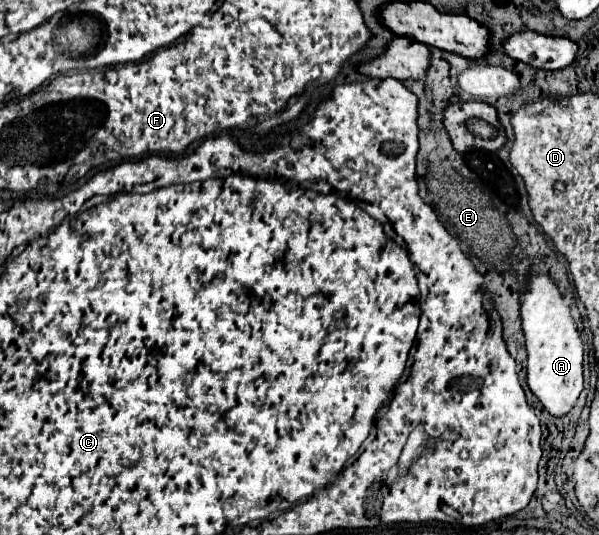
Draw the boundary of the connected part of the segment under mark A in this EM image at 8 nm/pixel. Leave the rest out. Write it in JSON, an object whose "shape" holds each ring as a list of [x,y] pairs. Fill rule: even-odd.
{"shape":[[[531,268],[531,282],[521,294],[521,328],[527,346],[527,384],[553,416],[565,416],[583,390],[583,344],[573,324],[569,304],[553,280]]]}

